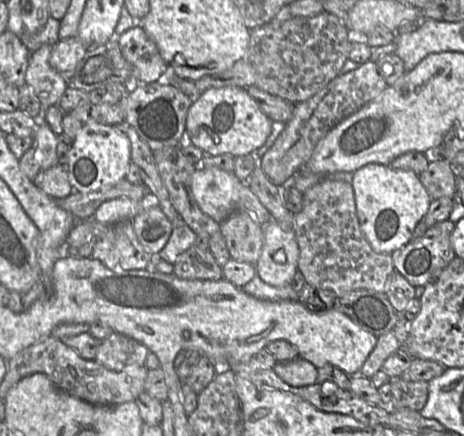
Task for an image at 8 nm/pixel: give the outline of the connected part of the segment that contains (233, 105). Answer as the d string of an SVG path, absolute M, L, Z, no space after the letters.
M225 86L207 89L189 108L186 120L186 140L200 148L204 154L219 156L223 154L238 157L255 153L267 140L273 122L248 94L246 88Z

